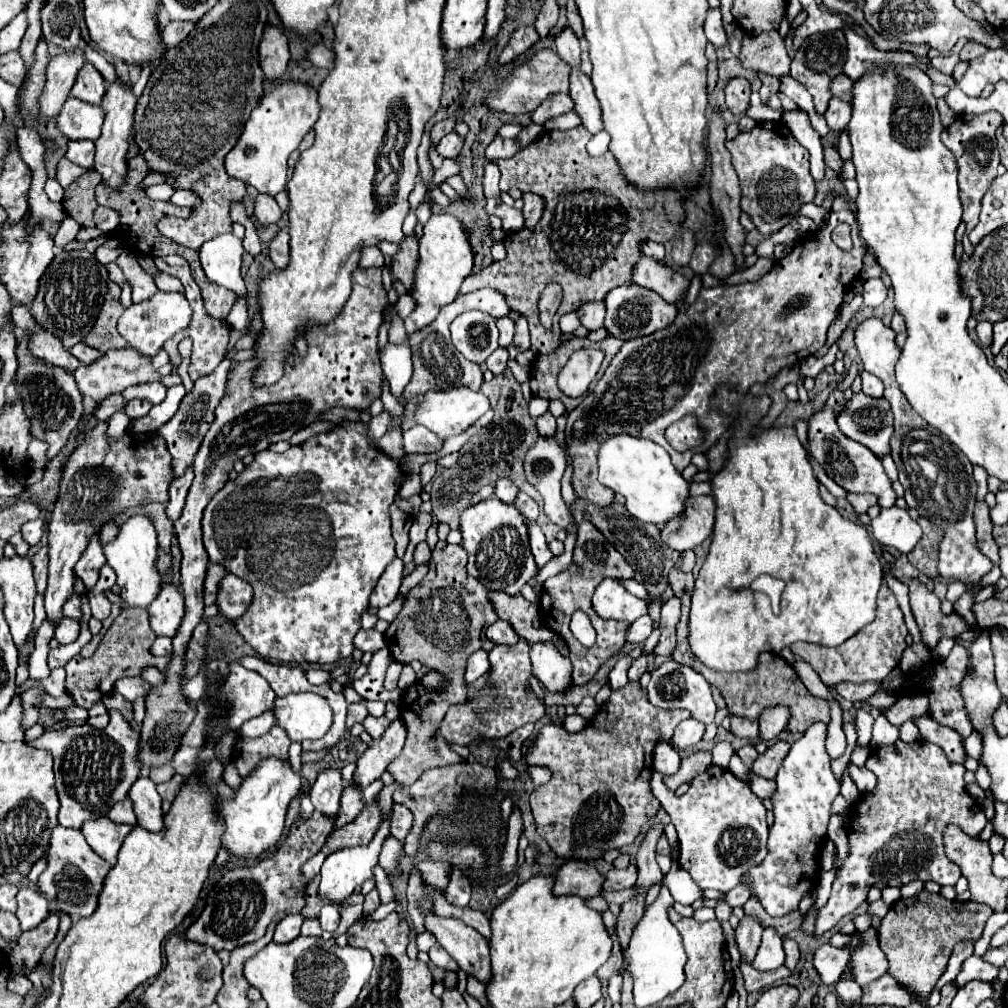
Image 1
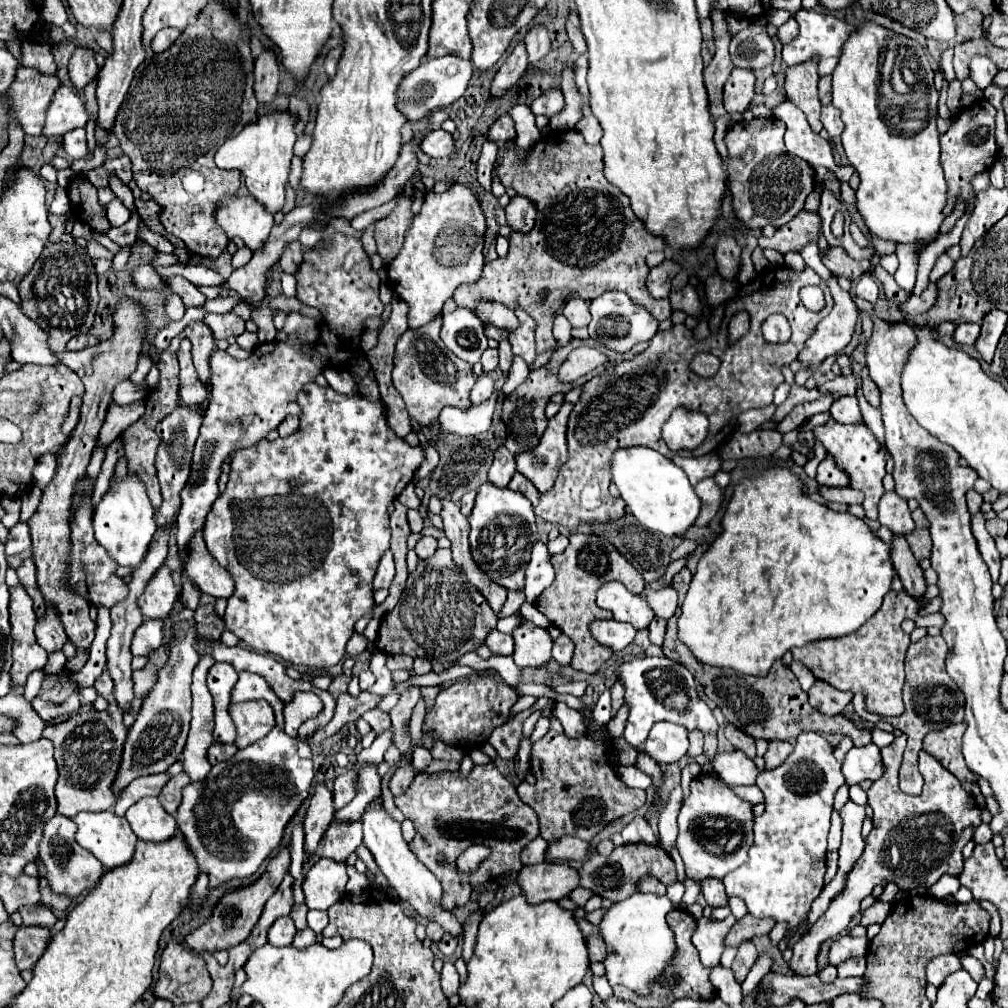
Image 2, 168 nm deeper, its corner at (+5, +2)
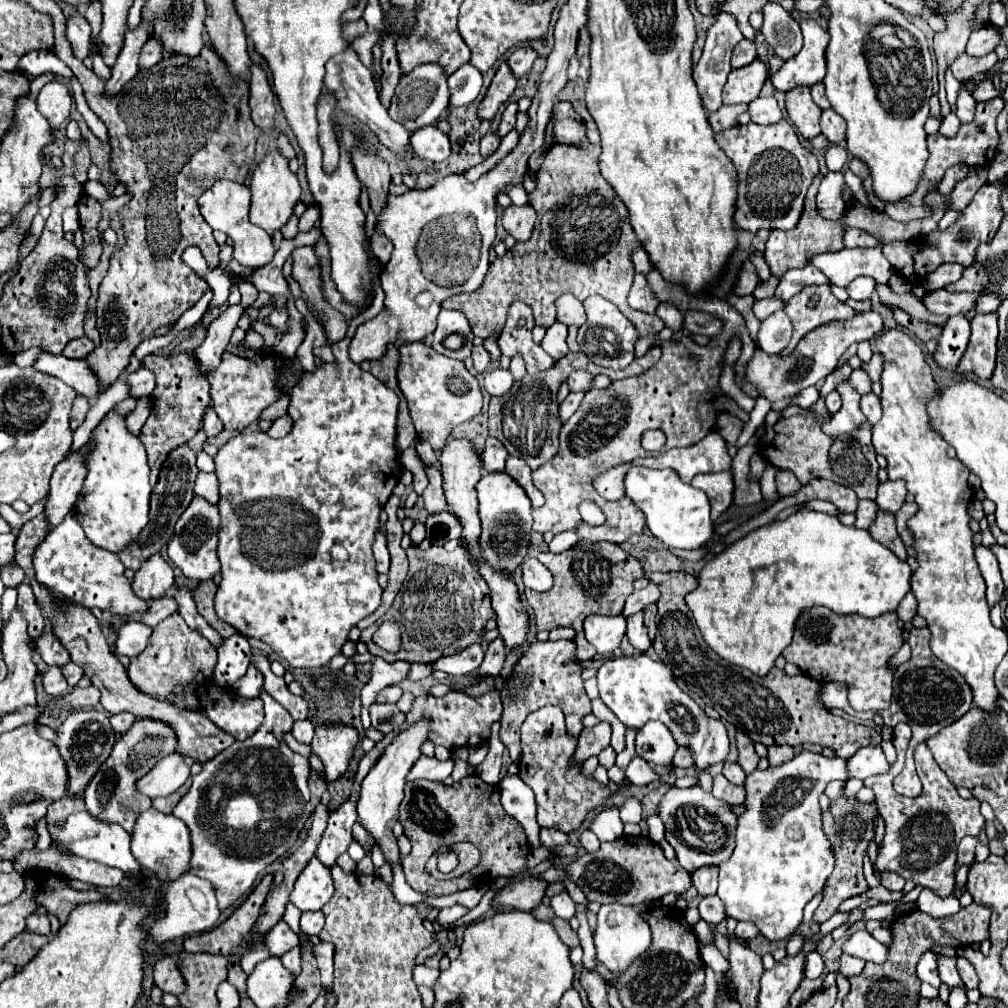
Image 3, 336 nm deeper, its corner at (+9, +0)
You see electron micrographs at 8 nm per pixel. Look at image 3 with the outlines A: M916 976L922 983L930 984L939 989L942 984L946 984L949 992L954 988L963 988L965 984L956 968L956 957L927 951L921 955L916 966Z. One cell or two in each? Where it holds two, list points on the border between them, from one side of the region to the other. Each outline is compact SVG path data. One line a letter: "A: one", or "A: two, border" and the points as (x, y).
A: two, border (938, 954), (937, 973), (942, 983)

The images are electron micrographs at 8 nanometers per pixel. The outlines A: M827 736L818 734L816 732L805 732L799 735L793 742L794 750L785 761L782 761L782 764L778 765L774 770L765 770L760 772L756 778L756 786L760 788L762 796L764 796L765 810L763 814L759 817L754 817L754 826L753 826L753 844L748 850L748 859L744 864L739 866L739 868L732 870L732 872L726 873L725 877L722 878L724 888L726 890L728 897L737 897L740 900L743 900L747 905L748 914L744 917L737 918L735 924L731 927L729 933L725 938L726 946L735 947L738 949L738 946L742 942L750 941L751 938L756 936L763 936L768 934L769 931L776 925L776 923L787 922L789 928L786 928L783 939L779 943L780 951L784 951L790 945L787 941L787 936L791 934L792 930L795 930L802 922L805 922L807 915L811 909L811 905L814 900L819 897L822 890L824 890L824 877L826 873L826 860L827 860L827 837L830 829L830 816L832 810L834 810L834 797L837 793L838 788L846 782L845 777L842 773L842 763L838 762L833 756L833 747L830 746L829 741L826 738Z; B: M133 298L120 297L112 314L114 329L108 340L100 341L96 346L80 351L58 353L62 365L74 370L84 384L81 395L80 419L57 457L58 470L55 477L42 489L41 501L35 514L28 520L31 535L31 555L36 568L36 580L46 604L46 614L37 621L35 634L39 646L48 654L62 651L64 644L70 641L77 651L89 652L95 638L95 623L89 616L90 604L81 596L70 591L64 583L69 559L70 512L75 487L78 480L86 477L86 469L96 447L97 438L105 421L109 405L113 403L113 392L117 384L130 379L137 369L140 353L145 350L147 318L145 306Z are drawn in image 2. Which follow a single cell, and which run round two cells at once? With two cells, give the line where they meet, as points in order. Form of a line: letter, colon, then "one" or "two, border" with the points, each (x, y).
A: two, border (748, 914), (760, 918), (769, 917), (776, 922)
B: two, border (46, 607), (50, 606), (56, 612), (68, 640)

